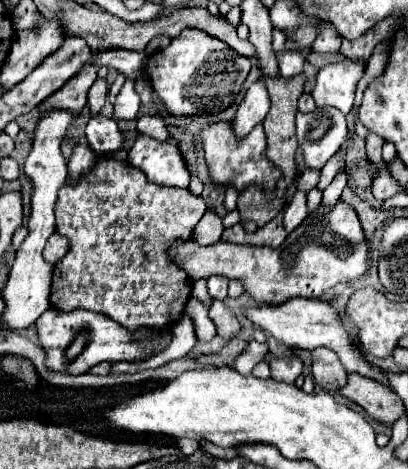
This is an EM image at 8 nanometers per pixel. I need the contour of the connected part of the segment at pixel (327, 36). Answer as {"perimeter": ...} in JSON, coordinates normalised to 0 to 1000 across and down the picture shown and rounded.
{"perimeter":[[[792,47],[792,60],[782,60],[782,68],[787,72],[777,77],[777,90],[767,92],[765,104],[775,111],[831,111],[836,81],[821,72],[816,55]]]}

